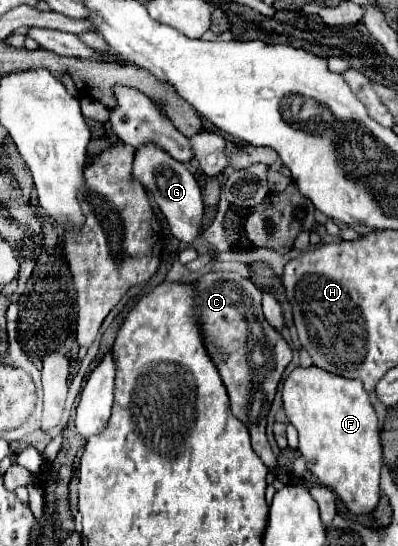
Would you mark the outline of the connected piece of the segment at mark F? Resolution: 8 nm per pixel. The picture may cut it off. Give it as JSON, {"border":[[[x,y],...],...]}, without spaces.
{"border":[[[318,366],[296,368],[284,380],[282,400],[290,424],[298,430],[298,450],[308,470],[336,492],[352,514],[370,514],[380,500],[382,446],[378,418],[362,382],[328,374]]]}

